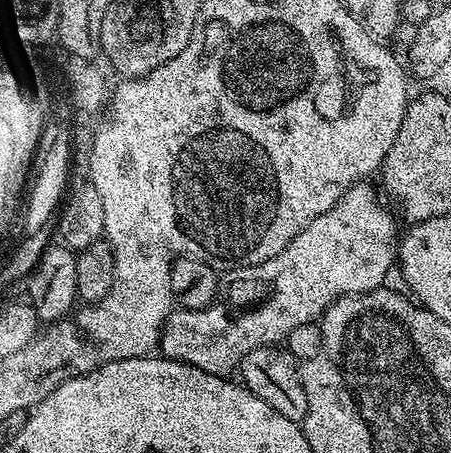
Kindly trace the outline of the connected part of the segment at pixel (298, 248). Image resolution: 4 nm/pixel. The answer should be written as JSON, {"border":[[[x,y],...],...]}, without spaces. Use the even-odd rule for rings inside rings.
{"border":[[[363,180],[348,188],[337,204],[328,208],[324,216],[316,216],[316,220],[305,226],[284,252],[255,266],[231,269],[230,279],[227,282],[225,279],[224,293],[217,304],[204,310],[175,309],[162,327],[161,357],[186,362],[209,374],[230,376],[233,370],[235,373],[241,367],[248,352],[281,343],[292,328],[321,319],[323,312],[338,299],[379,289],[384,276],[388,276],[388,268],[398,261],[400,222],[389,205],[382,206],[379,191],[374,191],[370,184]]]}

